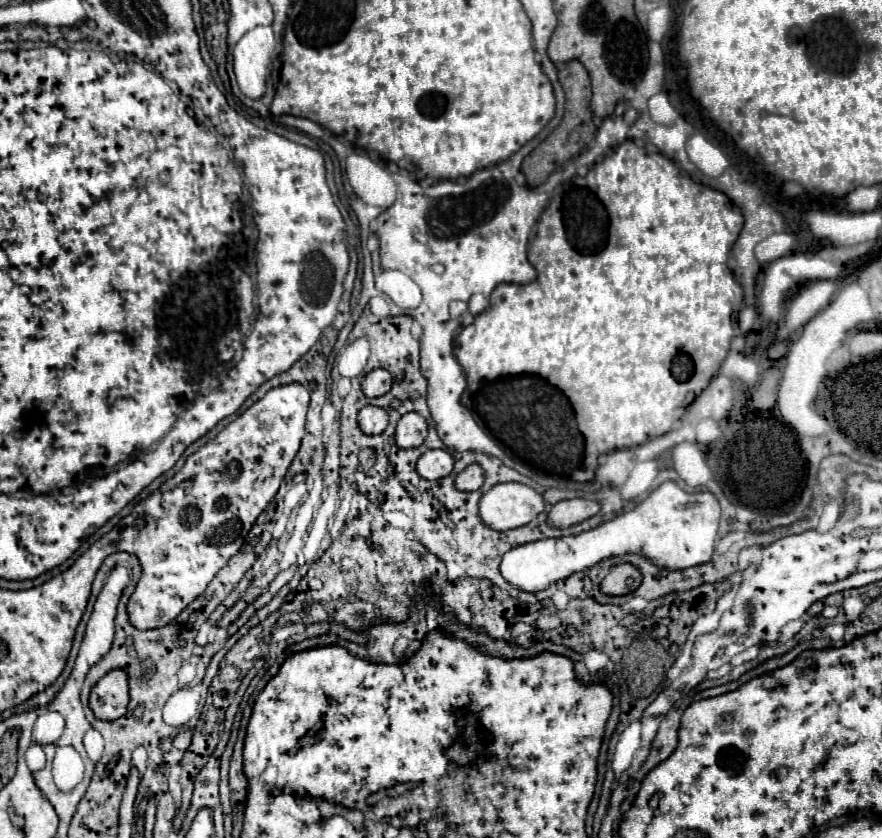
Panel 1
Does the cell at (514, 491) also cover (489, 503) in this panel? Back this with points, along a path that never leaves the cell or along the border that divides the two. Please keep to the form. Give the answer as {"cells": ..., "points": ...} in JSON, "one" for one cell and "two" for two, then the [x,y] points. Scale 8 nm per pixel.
{"cells":"one","points":[[501,493]]}

